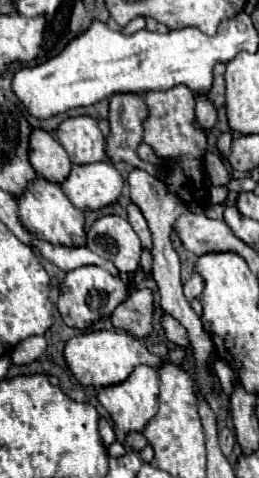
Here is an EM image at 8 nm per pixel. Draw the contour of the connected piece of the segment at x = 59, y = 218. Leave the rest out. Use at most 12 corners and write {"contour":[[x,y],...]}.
{"contour":[[36,177],[18,199],[24,227],[52,245],[84,247],[84,213]]}

